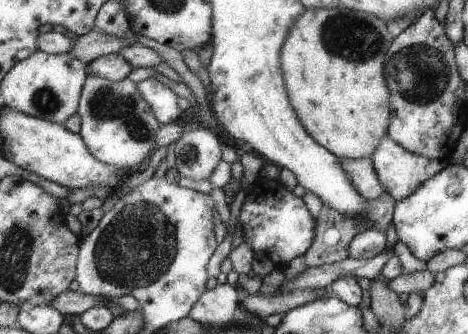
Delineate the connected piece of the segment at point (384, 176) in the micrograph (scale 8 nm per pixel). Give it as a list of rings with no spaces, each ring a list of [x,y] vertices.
[[[388,134],[378,143],[371,160],[382,187],[397,201],[410,197],[429,177],[449,163],[414,155],[392,141]]]

